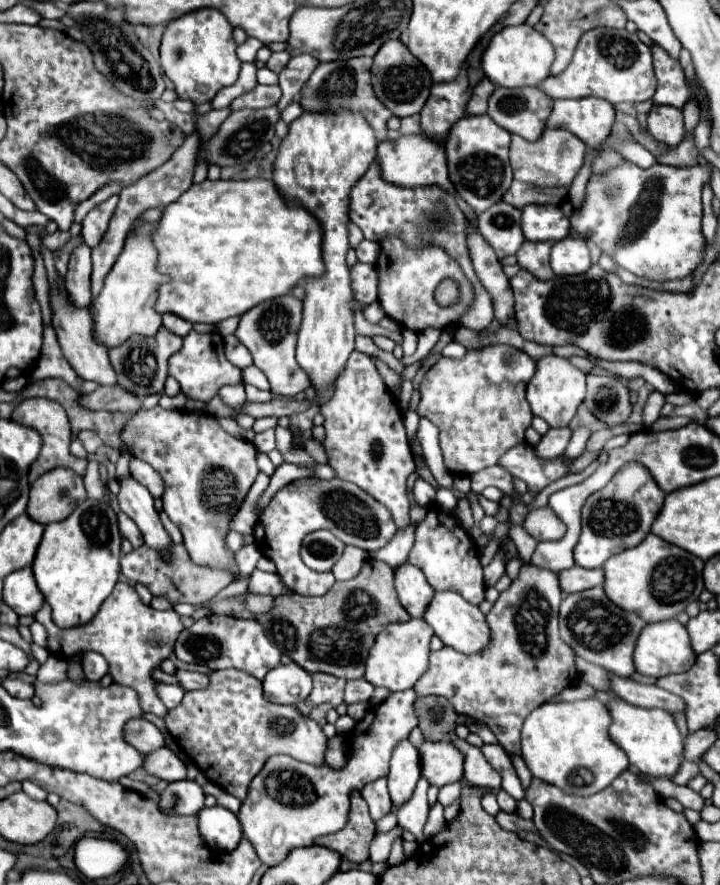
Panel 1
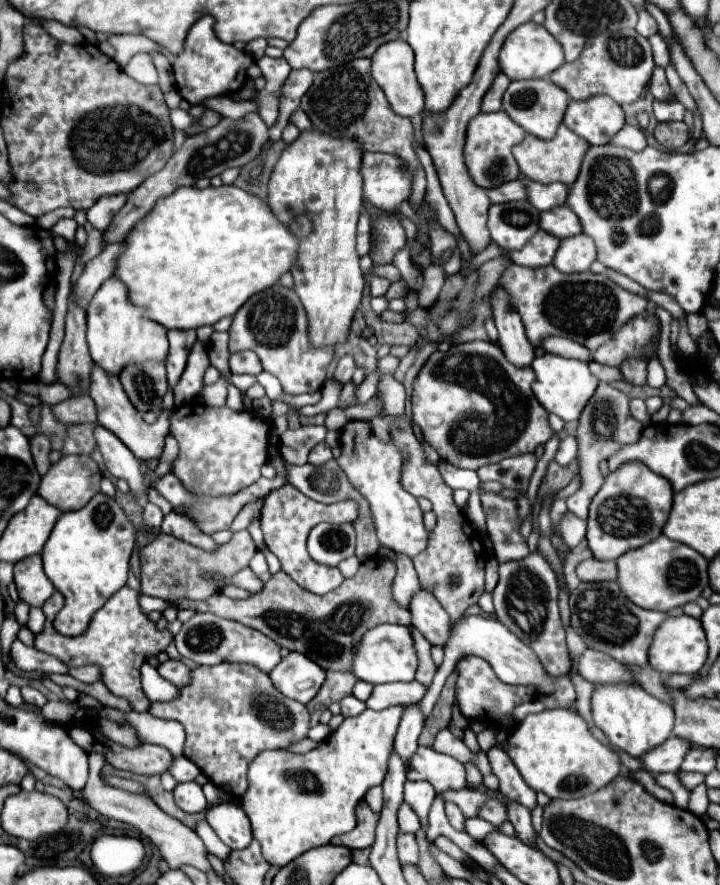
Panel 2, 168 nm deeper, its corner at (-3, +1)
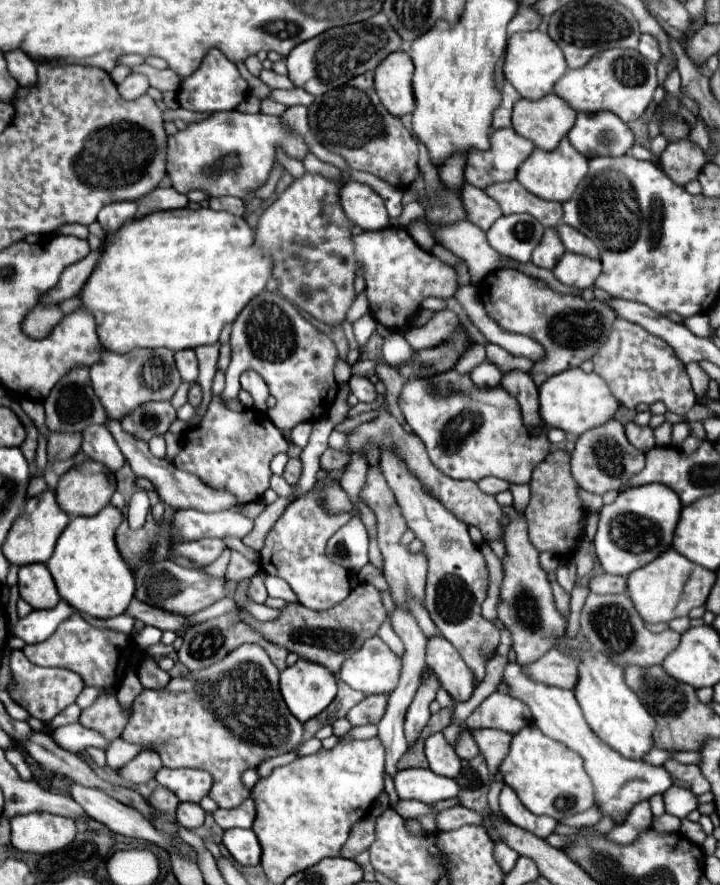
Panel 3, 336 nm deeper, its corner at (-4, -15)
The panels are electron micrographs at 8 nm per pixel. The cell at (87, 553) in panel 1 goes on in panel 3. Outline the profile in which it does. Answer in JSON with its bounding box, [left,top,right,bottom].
[47,504,135,618]

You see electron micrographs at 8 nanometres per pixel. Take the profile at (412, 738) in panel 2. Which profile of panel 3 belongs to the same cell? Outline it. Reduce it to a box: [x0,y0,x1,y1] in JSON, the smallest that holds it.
[405,676,439,746]

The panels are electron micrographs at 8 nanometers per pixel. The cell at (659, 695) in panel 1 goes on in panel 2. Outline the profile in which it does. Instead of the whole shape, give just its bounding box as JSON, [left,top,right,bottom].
[576,648,634,684]

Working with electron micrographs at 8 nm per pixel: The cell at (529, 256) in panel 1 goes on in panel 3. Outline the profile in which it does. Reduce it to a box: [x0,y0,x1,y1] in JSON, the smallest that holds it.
[531,228,565,270]

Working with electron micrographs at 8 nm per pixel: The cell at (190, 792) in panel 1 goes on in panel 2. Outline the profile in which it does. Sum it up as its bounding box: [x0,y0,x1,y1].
[174,782,208,814]

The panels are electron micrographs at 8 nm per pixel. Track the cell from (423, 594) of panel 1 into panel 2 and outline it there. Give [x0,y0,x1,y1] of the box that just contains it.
[410,590,452,648]

